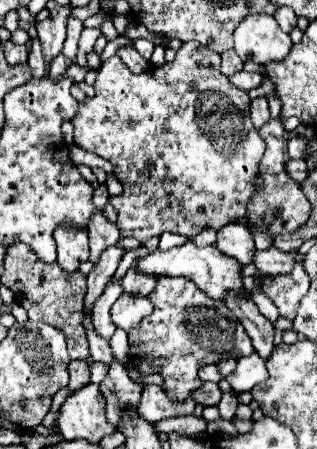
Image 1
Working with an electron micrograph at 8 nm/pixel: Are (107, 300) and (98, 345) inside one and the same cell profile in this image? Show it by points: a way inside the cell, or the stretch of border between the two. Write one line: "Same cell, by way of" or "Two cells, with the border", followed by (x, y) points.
Two cells, with the border (89, 314), (92, 320), (94, 331), (99, 336), (101, 336), (101, 338), (104, 338), (105, 340), (109, 341)

